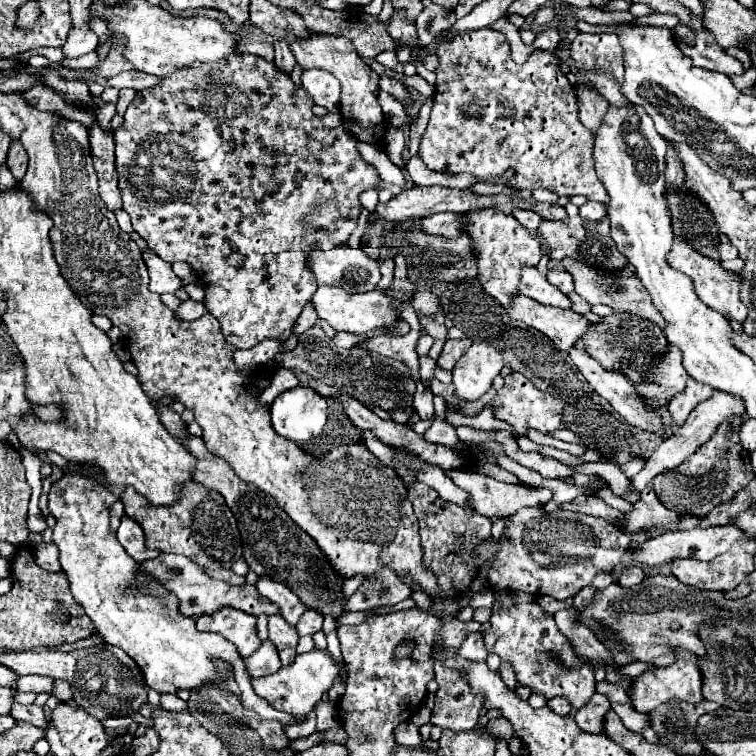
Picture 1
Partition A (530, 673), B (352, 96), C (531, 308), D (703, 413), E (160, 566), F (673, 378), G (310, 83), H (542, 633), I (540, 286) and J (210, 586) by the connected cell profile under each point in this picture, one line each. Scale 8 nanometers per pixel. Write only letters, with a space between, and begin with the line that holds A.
A H
B
C
D
E J
F
G
I

